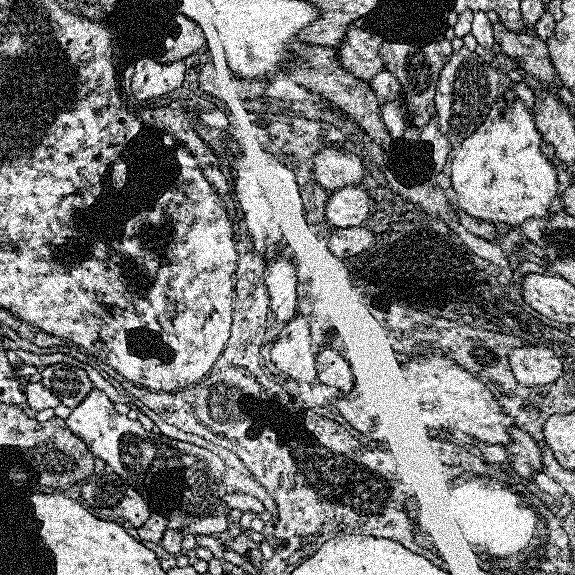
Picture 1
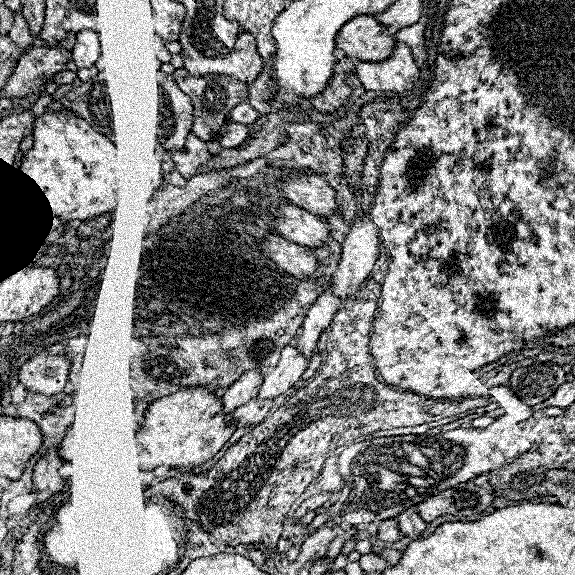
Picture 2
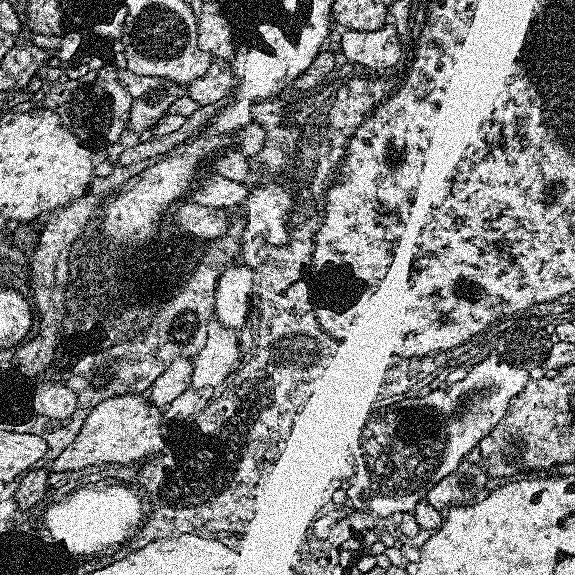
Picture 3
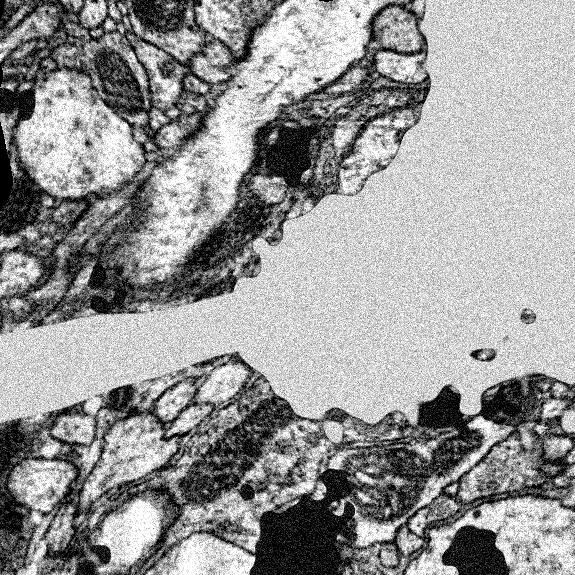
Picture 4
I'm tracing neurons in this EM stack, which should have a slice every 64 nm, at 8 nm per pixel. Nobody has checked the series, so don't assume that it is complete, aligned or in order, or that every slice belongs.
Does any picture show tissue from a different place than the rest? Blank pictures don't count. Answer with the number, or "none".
none

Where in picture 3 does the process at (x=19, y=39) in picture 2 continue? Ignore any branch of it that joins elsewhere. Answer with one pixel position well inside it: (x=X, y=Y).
(x=9, y=23)

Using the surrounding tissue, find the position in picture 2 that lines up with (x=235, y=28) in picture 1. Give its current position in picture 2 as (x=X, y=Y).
(x=312, y=37)

